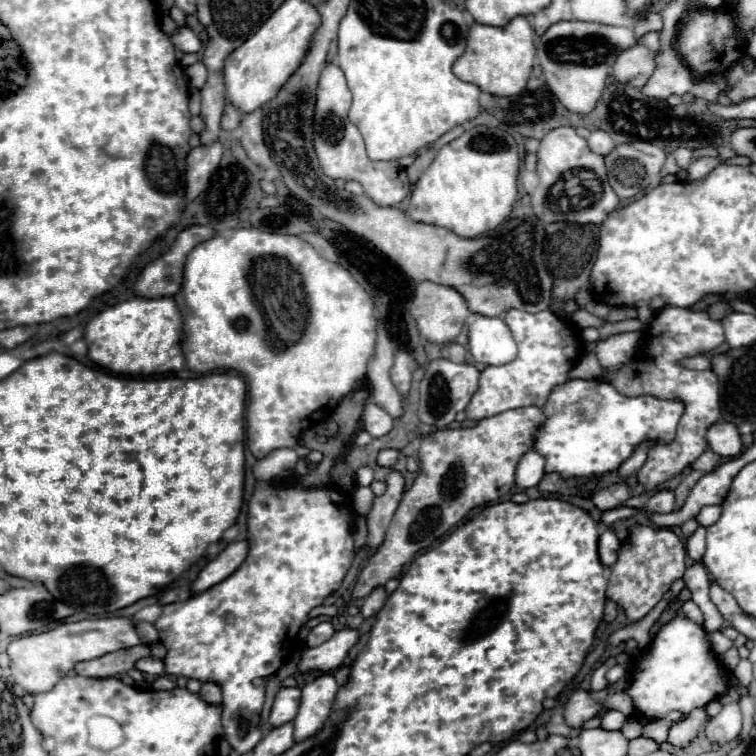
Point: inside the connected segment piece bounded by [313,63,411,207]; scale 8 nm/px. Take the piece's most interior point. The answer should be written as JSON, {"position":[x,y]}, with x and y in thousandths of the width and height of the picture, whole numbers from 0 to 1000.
{"position":[447,189]}

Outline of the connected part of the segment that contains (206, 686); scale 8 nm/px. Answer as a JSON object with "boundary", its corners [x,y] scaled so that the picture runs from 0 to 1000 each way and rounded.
{"boundary":[[[284,901],[269,903],[269,909],[266,909],[266,922],[269,922],[274,930],[282,930],[282,933],[292,930],[292,909],[290,909],[290,903],[284,903]]]}

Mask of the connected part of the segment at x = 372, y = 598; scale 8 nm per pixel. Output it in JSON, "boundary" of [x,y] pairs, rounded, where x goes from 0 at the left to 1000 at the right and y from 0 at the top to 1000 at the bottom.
{"boundary":[[[499,776],[499,779],[483,792],[483,800],[485,800],[488,806],[493,806],[493,811],[499,811],[499,808],[507,803],[509,792],[512,792],[512,782],[509,782],[509,776]]]}

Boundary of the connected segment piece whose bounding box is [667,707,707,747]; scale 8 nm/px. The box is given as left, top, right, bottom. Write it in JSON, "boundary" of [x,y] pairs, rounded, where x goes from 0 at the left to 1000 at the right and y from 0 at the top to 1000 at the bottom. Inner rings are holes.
{"boundary":[[[935,935],[917,938],[901,956],[888,962],[882,980],[888,980],[890,985],[898,985],[898,988],[911,985],[922,975],[922,970],[925,970],[927,959],[933,956],[933,951],[935,951]]]}

